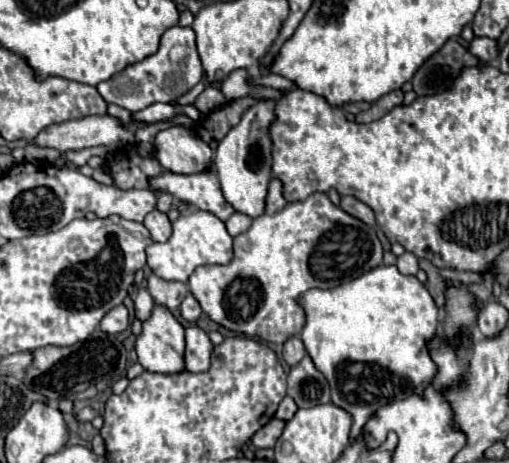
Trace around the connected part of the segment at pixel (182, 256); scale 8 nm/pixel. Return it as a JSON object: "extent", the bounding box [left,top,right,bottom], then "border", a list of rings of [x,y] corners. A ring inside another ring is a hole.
{"extent":[146,209,234,283],"border":[[[196,209],[196,211],[182,213],[172,223],[170,239],[166,243],[152,243],[146,249],[146,257],[148,257],[148,267],[154,271],[154,275],[184,283],[192,275],[192,271],[200,265],[228,265],[234,257],[232,237],[228,235],[224,223],[218,217]]]}

